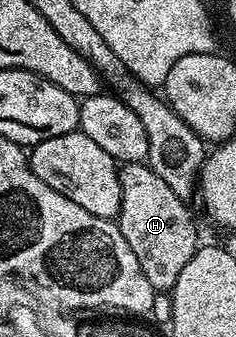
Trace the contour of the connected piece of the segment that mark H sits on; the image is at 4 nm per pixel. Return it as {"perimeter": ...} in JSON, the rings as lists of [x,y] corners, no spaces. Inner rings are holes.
{"perimeter":[[[146,161],[142,162],[124,162],[119,166],[119,179],[121,180],[121,208],[119,209],[119,217],[117,223],[120,228],[121,235],[125,238],[130,248],[133,248],[133,253],[137,256],[137,261],[141,266],[141,272],[145,274],[149,284],[156,292],[170,292],[177,284],[177,276],[181,276],[181,271],[185,269],[185,264],[189,264],[189,260],[193,260],[193,256],[198,252],[201,239],[195,231],[195,222],[191,219],[191,210],[187,207],[188,203],[184,199],[177,196],[177,192],[173,192],[173,188],[169,188],[169,184],[165,184],[165,180],[161,180],[161,176],[157,176],[157,172],[153,172],[153,168],[148,166]]]}

